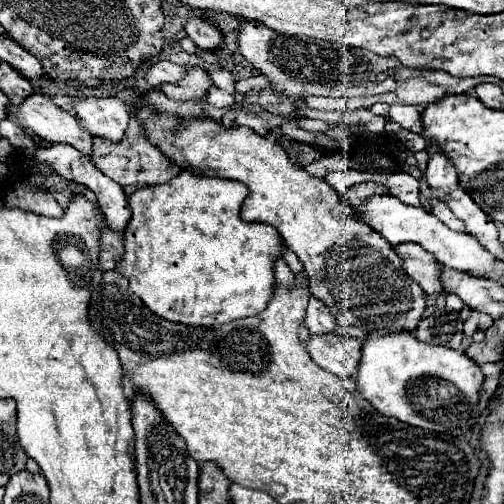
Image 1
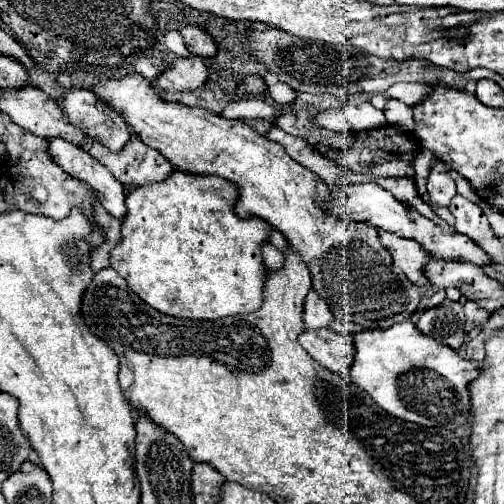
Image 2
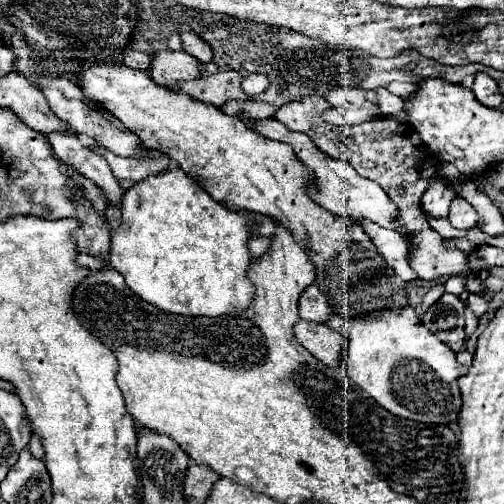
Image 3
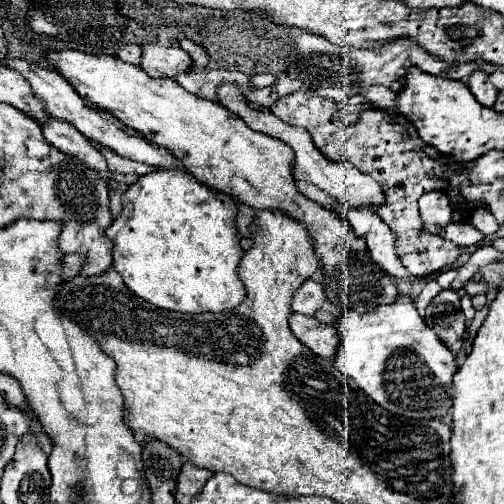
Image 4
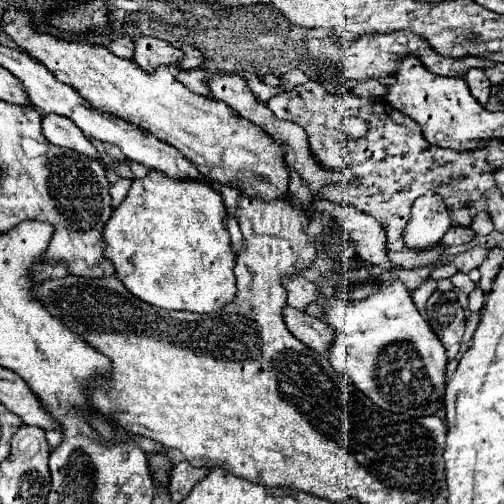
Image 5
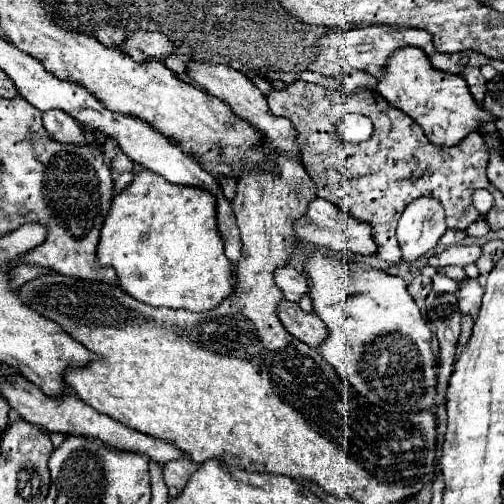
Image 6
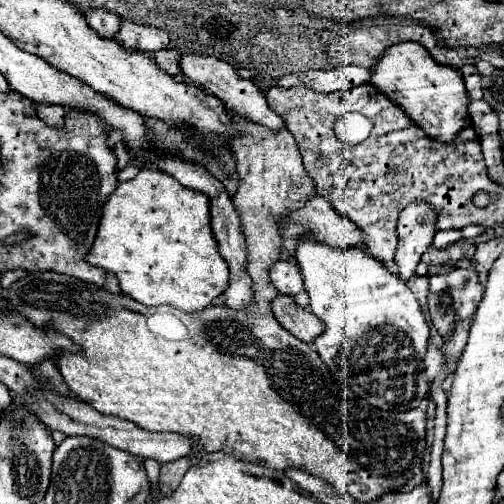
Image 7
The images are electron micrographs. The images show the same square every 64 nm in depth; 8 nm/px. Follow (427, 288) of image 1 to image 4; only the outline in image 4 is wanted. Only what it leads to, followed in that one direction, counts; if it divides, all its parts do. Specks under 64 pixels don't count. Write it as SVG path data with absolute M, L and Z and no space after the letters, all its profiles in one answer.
M332 204L332 208L328 210L344 216L352 224L354 232L360 234L362 240L366 240L366 252L372 258L372 262L376 262L376 266L380 266L388 276L394 278L410 276L396 256L394 250L396 236L376 214L372 214L370 210L346 210L342 204Z

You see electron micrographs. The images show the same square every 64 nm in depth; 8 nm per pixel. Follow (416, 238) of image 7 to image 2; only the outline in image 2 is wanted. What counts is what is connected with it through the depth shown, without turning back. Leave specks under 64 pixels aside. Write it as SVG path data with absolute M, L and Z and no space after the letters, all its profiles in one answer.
M436 160L436 164L432 166L426 186L428 186L430 204L434 204L434 206L448 206L450 200L456 196L456 184L446 174L446 164L440 160Z

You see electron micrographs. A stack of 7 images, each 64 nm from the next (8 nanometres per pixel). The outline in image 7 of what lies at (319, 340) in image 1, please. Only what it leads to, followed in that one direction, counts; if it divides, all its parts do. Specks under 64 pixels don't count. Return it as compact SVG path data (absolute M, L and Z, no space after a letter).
M278 294L272 300L272 314L288 332L292 332L302 342L312 342L324 328L324 324L320 324L312 312L298 306L292 296Z

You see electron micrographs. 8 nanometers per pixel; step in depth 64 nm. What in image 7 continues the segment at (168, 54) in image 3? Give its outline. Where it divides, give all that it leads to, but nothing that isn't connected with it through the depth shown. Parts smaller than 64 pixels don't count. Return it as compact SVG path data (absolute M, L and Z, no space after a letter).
M122 20L120 30L114 34L114 40L124 44L124 48L130 50L142 50L142 52L156 52L168 46L170 38L164 30L154 26L136 24L132 20Z

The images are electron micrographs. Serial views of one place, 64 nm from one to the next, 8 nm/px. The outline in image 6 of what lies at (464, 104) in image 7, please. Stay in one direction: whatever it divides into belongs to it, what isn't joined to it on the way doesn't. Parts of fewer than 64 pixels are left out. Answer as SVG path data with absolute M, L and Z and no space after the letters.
M400 48L400 52L392 52L382 72L384 74L378 78L376 90L392 106L416 120L432 144L454 146L466 134L478 130L482 122L494 118L472 100L472 94L460 74L446 74L432 68L432 64L428 64L428 56L420 48Z

